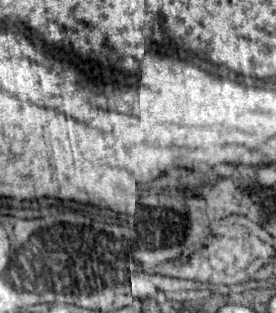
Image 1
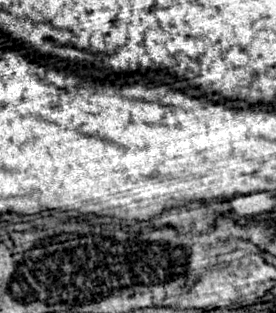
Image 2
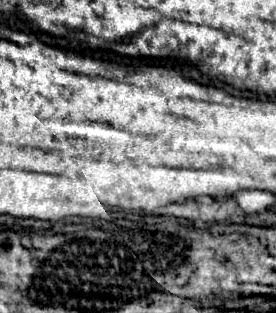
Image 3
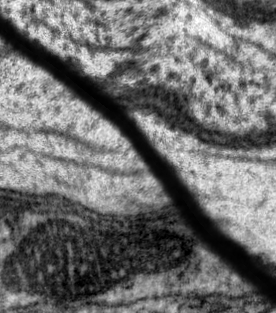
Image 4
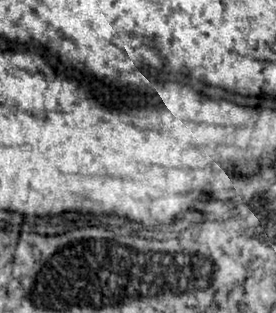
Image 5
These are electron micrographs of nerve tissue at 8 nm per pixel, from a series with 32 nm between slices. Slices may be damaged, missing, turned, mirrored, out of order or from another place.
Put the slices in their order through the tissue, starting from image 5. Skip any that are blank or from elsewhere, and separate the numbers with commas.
5, 1, 2, 3, 4

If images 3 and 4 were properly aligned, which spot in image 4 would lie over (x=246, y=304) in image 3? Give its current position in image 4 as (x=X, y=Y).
(x=248, y=303)

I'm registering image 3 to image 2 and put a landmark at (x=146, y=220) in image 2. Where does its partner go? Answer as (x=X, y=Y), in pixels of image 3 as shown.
(x=150, y=209)

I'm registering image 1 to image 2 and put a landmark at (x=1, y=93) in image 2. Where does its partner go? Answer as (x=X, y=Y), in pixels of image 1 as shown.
(x=14, y=80)

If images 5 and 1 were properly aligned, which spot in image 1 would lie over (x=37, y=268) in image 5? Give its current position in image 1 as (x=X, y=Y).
(x=12, y=249)

